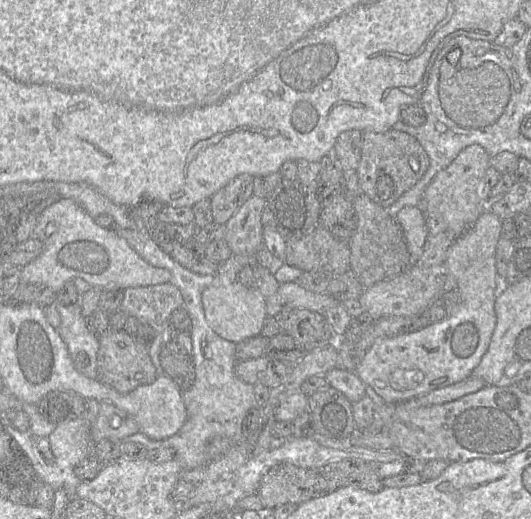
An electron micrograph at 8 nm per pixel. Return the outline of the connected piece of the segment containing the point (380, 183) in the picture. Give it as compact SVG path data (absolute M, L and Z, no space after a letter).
M395 129L385 132L362 131L361 158L357 168L362 193L383 208L389 208L426 173L429 156L412 135Z

